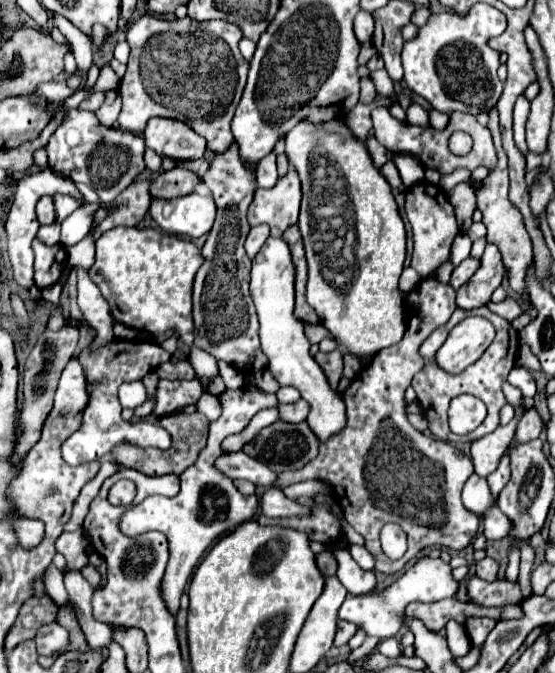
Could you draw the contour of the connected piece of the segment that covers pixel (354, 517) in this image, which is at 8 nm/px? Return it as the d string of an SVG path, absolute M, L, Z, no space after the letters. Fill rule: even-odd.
M427 278L421 282L421 288L417 286L405 298L405 304L407 310L415 310L409 318L405 338L395 346L377 352L377 358L373 358L341 394L347 408L347 426L321 442L319 454L309 466L281 472L273 482L275 488L285 488L303 480L331 484L345 520L365 538L365 548L375 556L375 572L379 574L399 572L411 558L429 546L460 549L462 541L459 540L463 538L463 548L467 548L479 530L479 518L473 518L461 504L461 488L473 474L471 458L445 442L421 442L421 432L415 432L409 424L405 410L405 390L423 366L417 348L453 314L455 290L435 278ZM393 430L405 430L405 434L401 434L405 436L405 442L399 442L399 432L393 434ZM387 522L397 522L409 538L405 556L395 562L385 556L379 542L379 532Z

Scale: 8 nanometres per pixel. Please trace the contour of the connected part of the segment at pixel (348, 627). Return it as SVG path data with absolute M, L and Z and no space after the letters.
M339 620L339 624L337 624L337 634L335 634L335 646L343 646L343 644L347 644L347 640L355 634L355 624L351 624L351 622L345 622L345 620Z

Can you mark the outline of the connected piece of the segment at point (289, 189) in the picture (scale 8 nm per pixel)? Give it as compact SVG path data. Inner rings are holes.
M289 168L289 172L281 176L273 188L269 190L257 188L247 218L251 226L267 224L271 228L271 236L279 238L287 230L287 226L297 222L299 204L301 204L299 174L293 168Z

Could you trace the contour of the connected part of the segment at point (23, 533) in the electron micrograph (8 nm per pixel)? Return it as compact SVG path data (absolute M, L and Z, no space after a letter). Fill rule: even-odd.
M29 518L17 520L15 522L15 530L17 530L19 542L25 548L37 546L41 542L41 538L43 538L43 522L41 520L29 520Z

